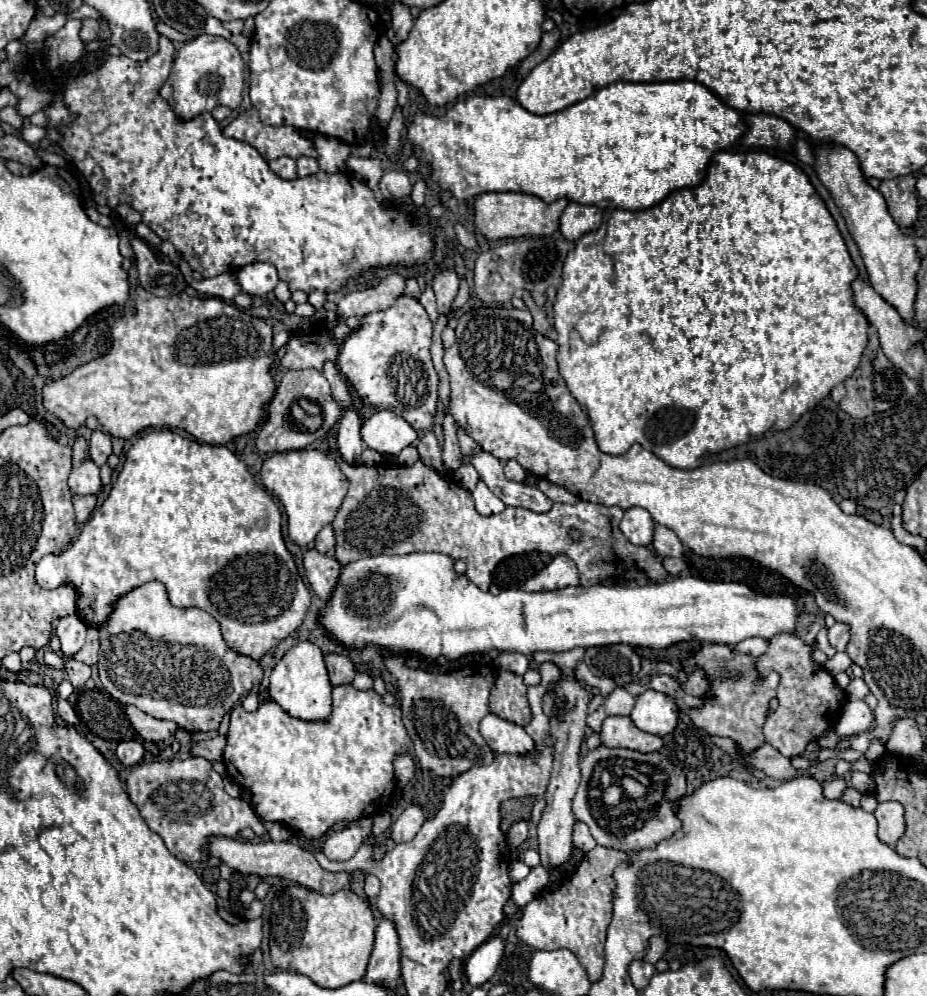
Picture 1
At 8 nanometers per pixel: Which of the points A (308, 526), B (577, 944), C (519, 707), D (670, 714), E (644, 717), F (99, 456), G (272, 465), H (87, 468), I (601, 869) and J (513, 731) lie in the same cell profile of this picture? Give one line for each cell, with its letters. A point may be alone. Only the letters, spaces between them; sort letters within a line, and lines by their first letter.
A G
B I
C
D E
F
H
J

